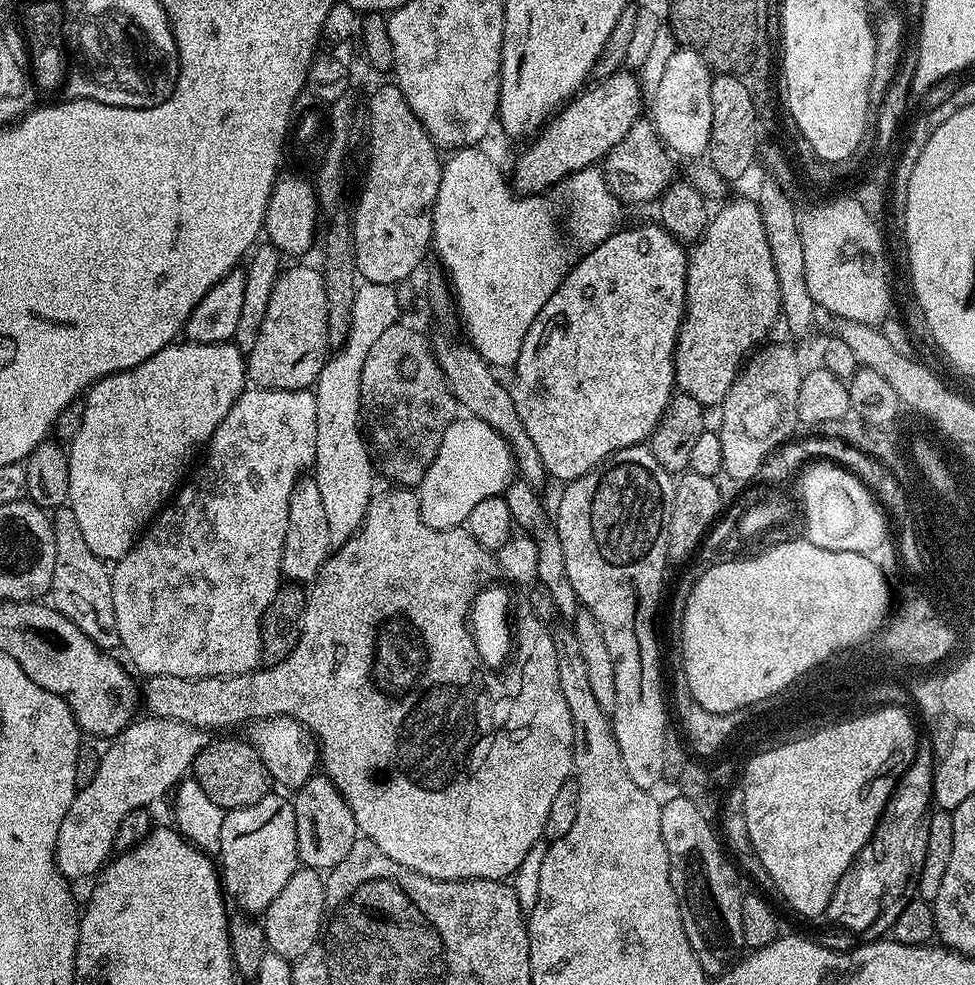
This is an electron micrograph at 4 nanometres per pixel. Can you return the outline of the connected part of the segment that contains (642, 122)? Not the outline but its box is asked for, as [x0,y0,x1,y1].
[606,118,673,204]

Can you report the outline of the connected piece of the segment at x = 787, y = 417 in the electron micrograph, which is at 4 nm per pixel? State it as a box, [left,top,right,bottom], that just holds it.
[718,344,806,480]

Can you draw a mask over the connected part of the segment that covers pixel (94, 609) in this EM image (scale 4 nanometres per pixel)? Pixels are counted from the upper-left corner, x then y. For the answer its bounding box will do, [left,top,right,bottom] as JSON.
[50,508,120,650]

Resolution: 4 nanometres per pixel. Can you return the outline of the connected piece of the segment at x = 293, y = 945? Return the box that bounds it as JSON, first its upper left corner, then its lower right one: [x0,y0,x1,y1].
[262,867,325,962]

